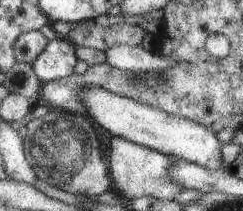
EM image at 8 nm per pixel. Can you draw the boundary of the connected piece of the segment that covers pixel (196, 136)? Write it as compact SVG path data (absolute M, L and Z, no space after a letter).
M102 87L84 89L80 99L84 101L84 107L88 109L88 116L113 136L123 136L133 143L150 147L167 155L174 155L178 157L178 160L196 163L208 169L225 169L224 151L222 151L225 143L218 140L216 132L202 123L196 123L180 115L166 113L162 109L117 95Z

